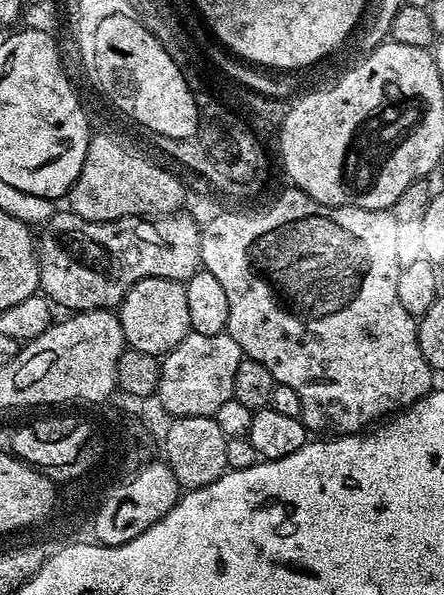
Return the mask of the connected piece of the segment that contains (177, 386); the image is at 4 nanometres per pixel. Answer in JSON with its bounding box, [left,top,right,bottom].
[155,331,242,418]

